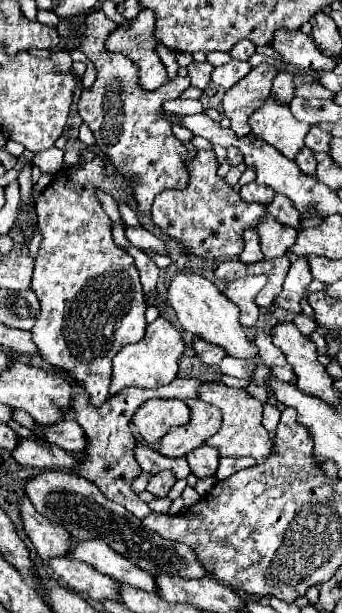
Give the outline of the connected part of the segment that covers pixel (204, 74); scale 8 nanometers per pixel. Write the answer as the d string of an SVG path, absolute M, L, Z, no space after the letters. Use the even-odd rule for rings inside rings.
M205 60L205 62L191 62L187 66L189 70L189 78L191 78L191 86L195 88L207 88L209 80L211 80L211 72L213 72L213 66Z

